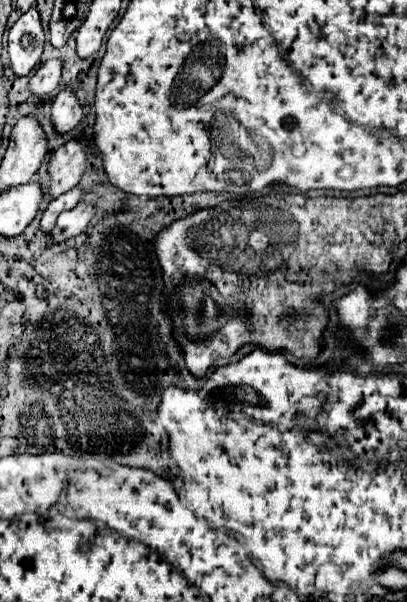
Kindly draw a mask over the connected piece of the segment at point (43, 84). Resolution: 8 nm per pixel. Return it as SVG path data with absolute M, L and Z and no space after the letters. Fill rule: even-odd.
M49 60L45 62L29 80L29 92L37 98L49 96L61 78L61 62L59 60Z

